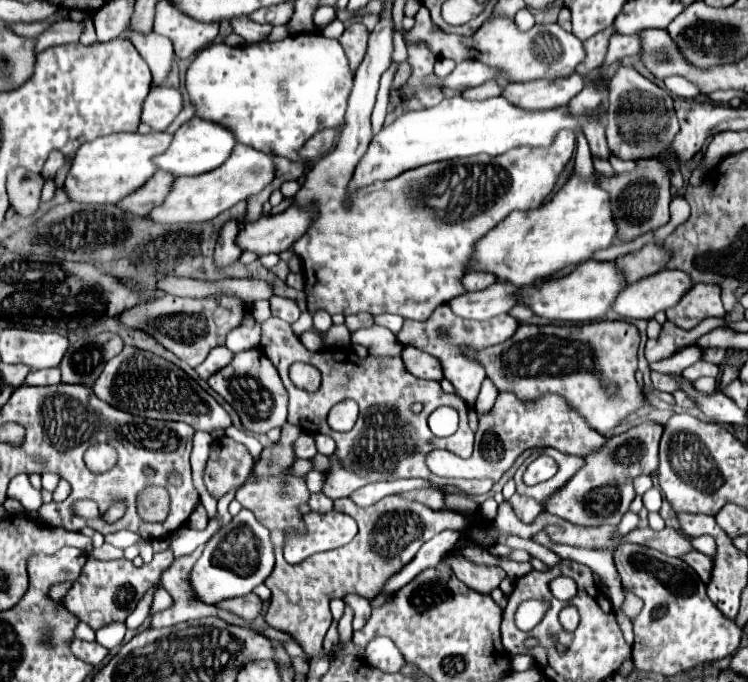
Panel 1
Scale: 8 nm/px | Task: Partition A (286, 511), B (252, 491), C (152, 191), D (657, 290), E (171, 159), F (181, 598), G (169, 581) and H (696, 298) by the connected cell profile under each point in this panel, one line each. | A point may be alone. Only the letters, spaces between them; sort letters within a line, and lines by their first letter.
A B
C
D
E
F G
H

